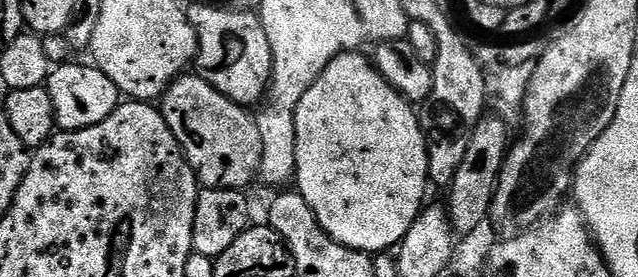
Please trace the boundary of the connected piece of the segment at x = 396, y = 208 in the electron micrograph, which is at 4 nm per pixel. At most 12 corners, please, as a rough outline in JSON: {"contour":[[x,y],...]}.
{"contour":[[363,55],[295,112],[295,190],[376,256],[426,205],[418,111]]}

